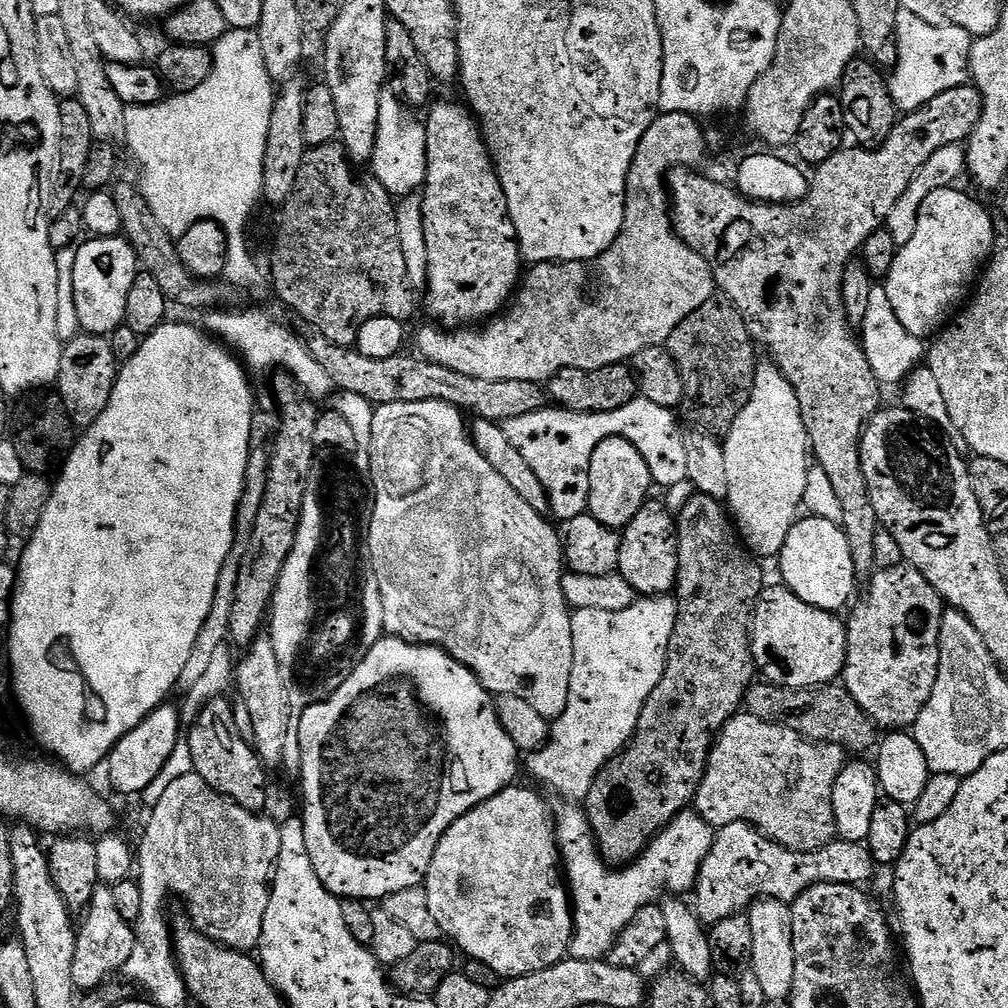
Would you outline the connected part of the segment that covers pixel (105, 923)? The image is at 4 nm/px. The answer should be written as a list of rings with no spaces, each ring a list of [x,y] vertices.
[[[101,886],[96,889],[90,906],[83,913],[84,925],[79,925],[74,946],[74,974],[72,981],[81,993],[95,992],[97,988],[105,987],[113,979],[115,972],[119,973],[130,962],[136,945],[136,930],[133,925],[118,914],[118,905],[114,902],[112,888]]]

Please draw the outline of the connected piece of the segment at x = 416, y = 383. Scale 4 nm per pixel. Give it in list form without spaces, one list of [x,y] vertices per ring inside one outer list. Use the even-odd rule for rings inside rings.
[[[297,319],[294,331],[304,345],[310,350],[314,362],[326,370],[333,389],[358,394],[366,402],[379,406],[394,402],[446,402],[453,404],[465,414],[490,420],[493,424],[503,425],[510,418],[523,418],[526,414],[534,414],[546,407],[546,392],[541,385],[534,382],[486,382],[482,378],[470,378],[466,374],[458,374],[446,366],[438,366],[421,358],[419,355],[401,354],[390,358],[366,358],[355,347],[343,348],[330,338],[323,336],[314,326]]]

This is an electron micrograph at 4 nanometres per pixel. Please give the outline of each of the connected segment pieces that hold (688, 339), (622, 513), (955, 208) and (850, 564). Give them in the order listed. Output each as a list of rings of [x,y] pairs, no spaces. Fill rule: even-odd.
[[[723,298],[702,302],[702,306],[670,334],[666,347],[682,374],[683,411],[688,411],[697,429],[709,434],[727,433],[750,398],[758,363],[758,348],[742,314]]]
[[[621,436],[606,438],[596,447],[590,458],[590,498],[587,515],[598,518],[602,526],[622,530],[628,525],[630,518],[634,518],[634,514],[638,514],[638,510],[642,510],[642,506],[648,503],[650,499],[648,491],[653,491],[653,488],[650,466],[646,466],[646,458],[642,453],[631,442],[623,440]]]
[[[942,188],[926,196],[918,211],[914,235],[910,242],[899,245],[894,266],[890,266],[890,274],[882,281],[886,298],[890,298],[890,307],[898,317],[898,322],[906,326],[909,334],[922,341],[935,337],[957,315],[958,309],[969,299],[982,269],[997,247],[996,228],[992,225],[991,214],[974,197],[959,192],[958,188]]]
[[[805,515],[797,519],[795,526],[786,538],[778,557],[780,576],[784,587],[789,588],[802,602],[818,606],[827,612],[839,613],[840,607],[853,599],[852,591],[856,588],[858,573],[854,558],[850,558],[850,546],[846,534],[840,525],[826,522],[826,518]]]

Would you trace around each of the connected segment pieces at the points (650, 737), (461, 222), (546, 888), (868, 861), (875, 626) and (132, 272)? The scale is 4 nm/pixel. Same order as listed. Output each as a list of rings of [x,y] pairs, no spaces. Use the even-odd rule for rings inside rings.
[[[692,494],[680,512],[678,508],[676,533],[680,543],[674,589],[676,625],[664,673],[642,706],[631,740],[594,778],[590,794],[582,802],[596,846],[609,866],[633,864],[648,843],[695,801],[717,736],[744,708],[748,689],[758,676],[752,661],[752,614],[756,599],[766,587],[761,561],[744,547],[727,507],[709,496]]]
[[[438,100],[427,109],[428,120],[424,124],[428,151],[428,169],[422,187],[429,262],[426,293],[428,312],[436,319],[433,321],[439,322],[445,329],[460,330],[495,317],[513,299],[522,280],[522,257],[514,222],[508,213],[506,194],[492,164],[484,135],[480,133],[480,125],[463,103]]]
[[[509,786],[503,788],[494,798],[482,802],[474,810],[470,810],[450,830],[446,830],[442,841],[438,842],[438,849],[434,850],[434,858],[431,859],[430,870],[427,871],[427,878],[424,887],[427,890],[427,898],[430,903],[430,914],[438,923],[441,933],[469,959],[482,962],[490,966],[501,979],[512,979],[514,977],[529,976],[532,973],[541,972],[544,969],[552,968],[567,957],[571,949],[572,934],[574,930],[572,922],[572,909],[570,893],[562,875],[562,861],[560,858],[560,848],[556,844],[556,825],[553,813],[548,812],[544,805],[544,800],[536,792],[531,792],[528,788],[516,788]]]
[[[727,824],[716,832],[710,854],[700,868],[694,889],[694,910],[706,926],[741,915],[758,899],[791,904],[816,884],[867,884],[874,876],[876,863],[863,843],[837,838],[814,852],[792,851],[765,836],[752,824]]]
[[[907,562],[896,568],[879,569],[872,578],[868,593],[855,601],[856,609],[846,620],[848,657],[842,687],[862,706],[877,729],[908,730],[915,725],[926,702],[930,702],[934,690],[946,605],[938,590]]]
[[[120,236],[88,238],[76,248],[74,304],[78,306],[78,322],[87,335],[111,337],[115,328],[123,325],[126,298],[137,275],[138,261],[134,250]]]

